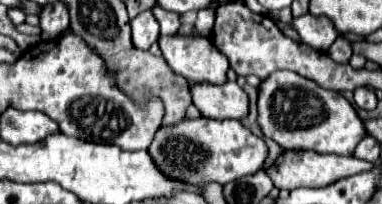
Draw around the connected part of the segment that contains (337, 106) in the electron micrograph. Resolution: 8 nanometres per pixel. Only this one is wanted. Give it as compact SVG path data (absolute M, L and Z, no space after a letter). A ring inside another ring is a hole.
M277 71L259 83L257 123L265 137L283 149L311 149L317 153L351 155L365 137L363 121L353 105L337 91L319 87L313 81L289 71Z

